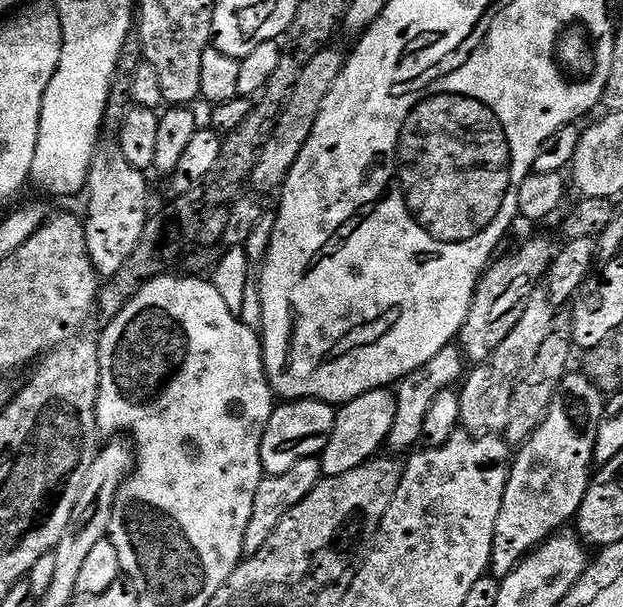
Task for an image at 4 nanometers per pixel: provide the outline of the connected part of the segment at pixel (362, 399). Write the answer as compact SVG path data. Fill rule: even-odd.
M389 388L374 389L341 406L334 418L328 443L320 455L321 476L339 477L371 460L377 454L374 452L389 442L394 415L394 393Z

